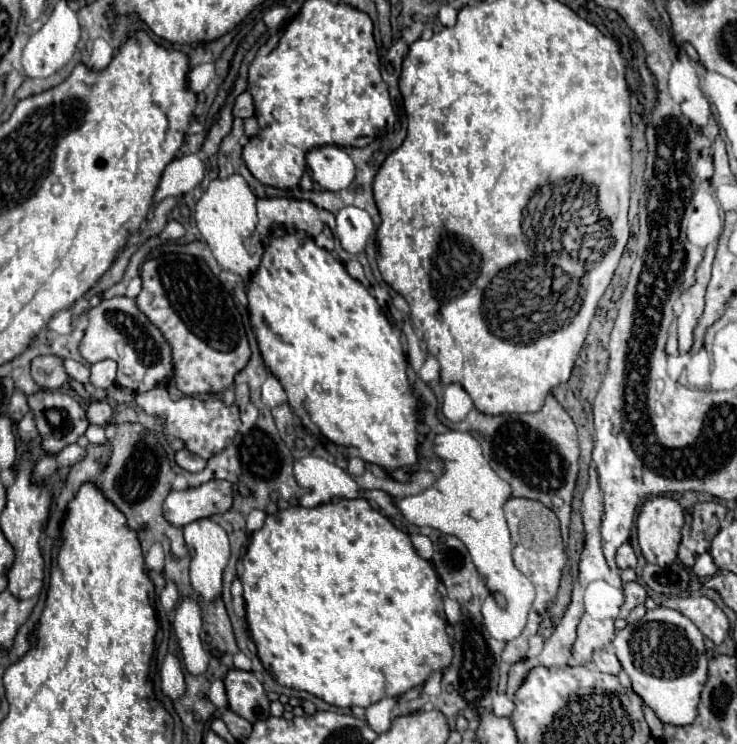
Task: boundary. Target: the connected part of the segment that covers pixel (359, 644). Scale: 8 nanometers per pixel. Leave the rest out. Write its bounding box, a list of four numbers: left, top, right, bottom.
[241,499,453,709]

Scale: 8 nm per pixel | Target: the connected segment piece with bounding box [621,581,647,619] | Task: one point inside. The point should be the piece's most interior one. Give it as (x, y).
(635, 593)

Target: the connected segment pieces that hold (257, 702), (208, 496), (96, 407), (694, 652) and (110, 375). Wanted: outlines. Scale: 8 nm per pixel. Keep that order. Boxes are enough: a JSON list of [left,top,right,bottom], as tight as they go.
[[225,669,269,723],[165,479,233,527],[87,399,113,427],[615,607,707,725],[91,359,117,387]]

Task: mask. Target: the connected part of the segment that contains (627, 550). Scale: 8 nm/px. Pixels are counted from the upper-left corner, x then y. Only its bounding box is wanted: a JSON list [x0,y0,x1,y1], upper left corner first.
[617,543,637,569]

